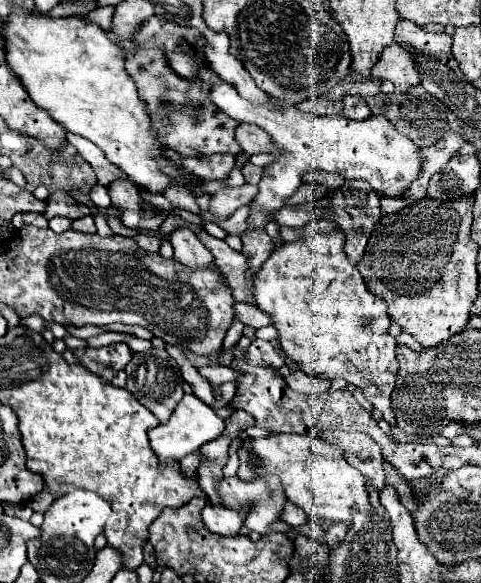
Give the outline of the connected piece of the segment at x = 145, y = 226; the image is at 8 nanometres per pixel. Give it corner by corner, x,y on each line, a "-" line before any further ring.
116,178
108,184
108,194
112,198
112,206
120,210
120,220
128,228
142,228
142,230
158,230
158,226
164,222
166,214
156,216
142,216
140,214
140,194
136,184
132,184
128,178

